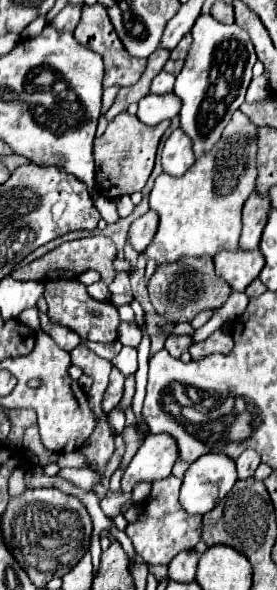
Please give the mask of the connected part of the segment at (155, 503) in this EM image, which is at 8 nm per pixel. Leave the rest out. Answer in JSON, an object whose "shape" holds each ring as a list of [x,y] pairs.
{"shape":[[[172,474],[154,482],[146,502],[142,504],[140,518],[130,522],[124,530],[132,540],[136,554],[142,556],[146,564],[168,564],[180,550],[190,550],[200,542],[202,514],[186,514],[186,510],[180,506],[180,484],[182,480]]]}

